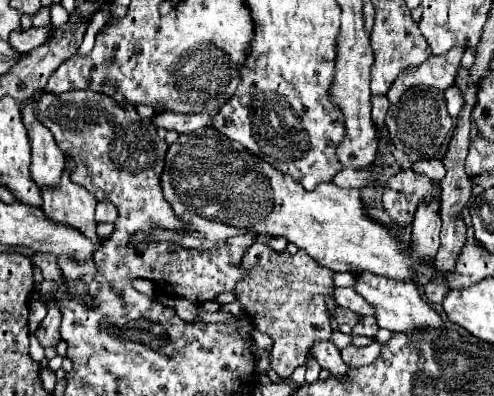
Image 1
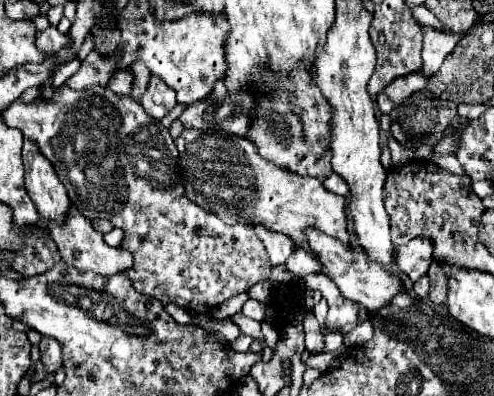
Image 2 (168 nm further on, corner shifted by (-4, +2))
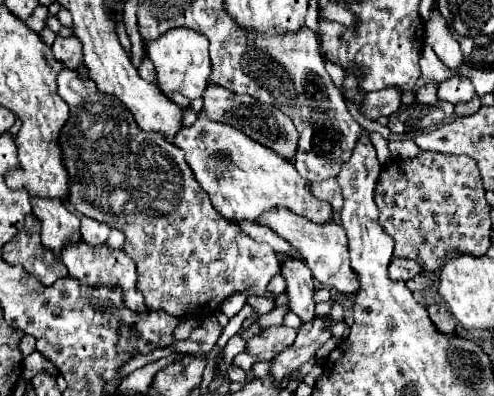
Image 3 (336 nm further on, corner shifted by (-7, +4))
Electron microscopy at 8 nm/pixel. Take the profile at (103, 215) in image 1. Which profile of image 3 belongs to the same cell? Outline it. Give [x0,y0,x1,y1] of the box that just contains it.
[81,216,111,246]

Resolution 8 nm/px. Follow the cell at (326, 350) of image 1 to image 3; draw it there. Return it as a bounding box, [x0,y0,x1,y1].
[281,258,315,320]

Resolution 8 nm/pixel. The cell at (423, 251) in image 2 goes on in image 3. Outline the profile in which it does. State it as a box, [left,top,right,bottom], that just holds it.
[389,258,421,280]

